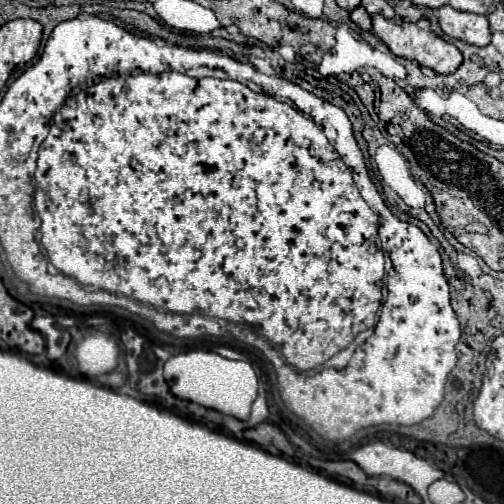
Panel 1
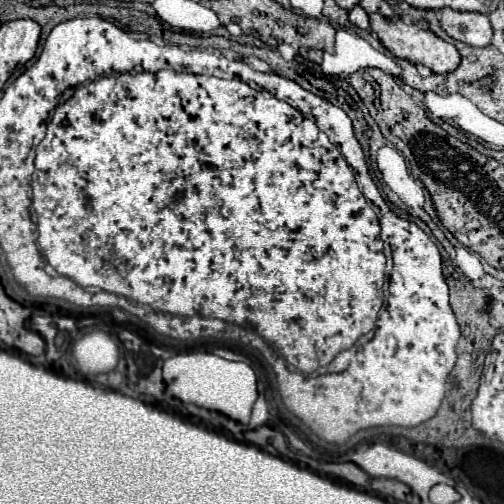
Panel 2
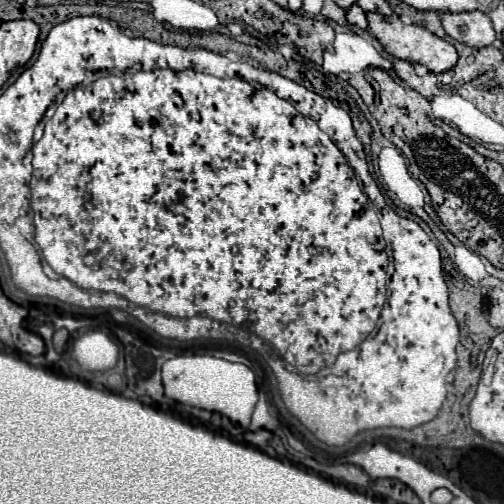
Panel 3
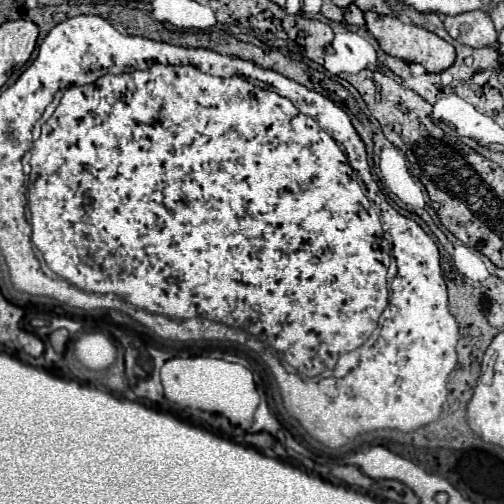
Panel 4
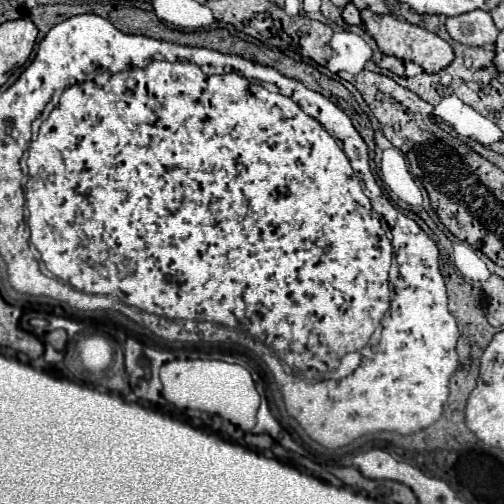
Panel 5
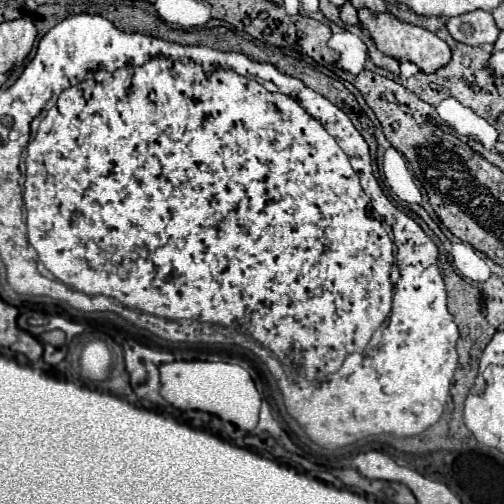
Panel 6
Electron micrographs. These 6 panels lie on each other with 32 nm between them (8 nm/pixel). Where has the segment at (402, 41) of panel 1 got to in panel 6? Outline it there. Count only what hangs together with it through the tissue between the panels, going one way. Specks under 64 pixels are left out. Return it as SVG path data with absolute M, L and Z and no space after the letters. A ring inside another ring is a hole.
M360 8L358 10L358 20L362 24L362 28L368 30L370 38L374 40L376 48L380 52L384 52L386 56L392 56L396 60L408 60L408 62L414 62L422 72L436 72L438 68L442 68L452 52L448 48L448 44L444 40L440 40L436 34L420 28L420 26L414 26L414 24L408 24L408 22L402 22L398 18L394 18L392 14L384 12L384 14L374 14L370 12L368 8Z

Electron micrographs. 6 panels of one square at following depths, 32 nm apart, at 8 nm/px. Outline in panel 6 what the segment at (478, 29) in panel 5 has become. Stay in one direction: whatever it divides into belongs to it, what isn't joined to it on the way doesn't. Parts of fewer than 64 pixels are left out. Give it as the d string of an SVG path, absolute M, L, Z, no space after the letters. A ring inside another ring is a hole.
M474 10L456 18L448 18L446 28L454 40L470 46L494 44L500 34L492 14L486 10Z

